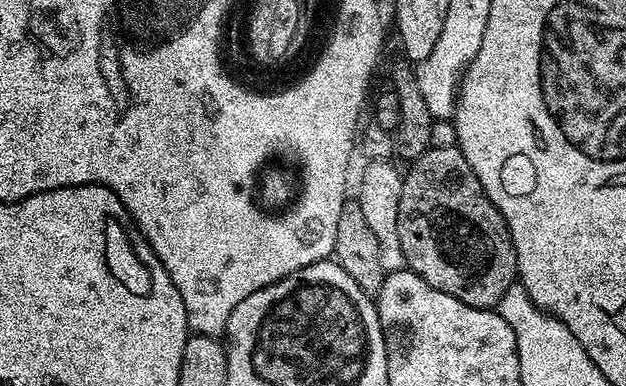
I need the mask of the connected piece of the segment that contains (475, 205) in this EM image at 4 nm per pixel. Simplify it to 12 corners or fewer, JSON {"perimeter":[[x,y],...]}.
{"perimeter":[[458,146],[404,172],[405,267],[496,308],[515,245]]}

